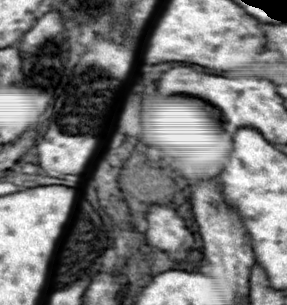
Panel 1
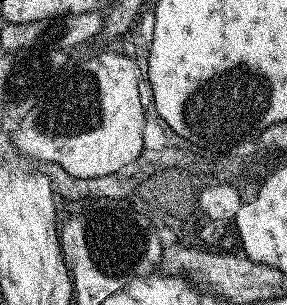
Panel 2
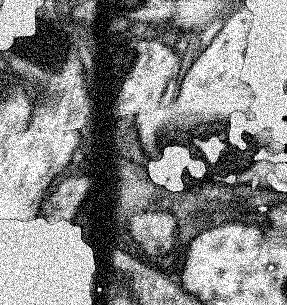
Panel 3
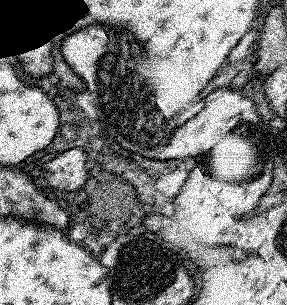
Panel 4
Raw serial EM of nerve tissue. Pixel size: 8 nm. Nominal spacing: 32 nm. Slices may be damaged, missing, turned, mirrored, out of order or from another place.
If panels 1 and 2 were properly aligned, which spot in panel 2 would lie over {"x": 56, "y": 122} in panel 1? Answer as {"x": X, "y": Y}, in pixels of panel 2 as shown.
{"x": 81, "y": 71}

